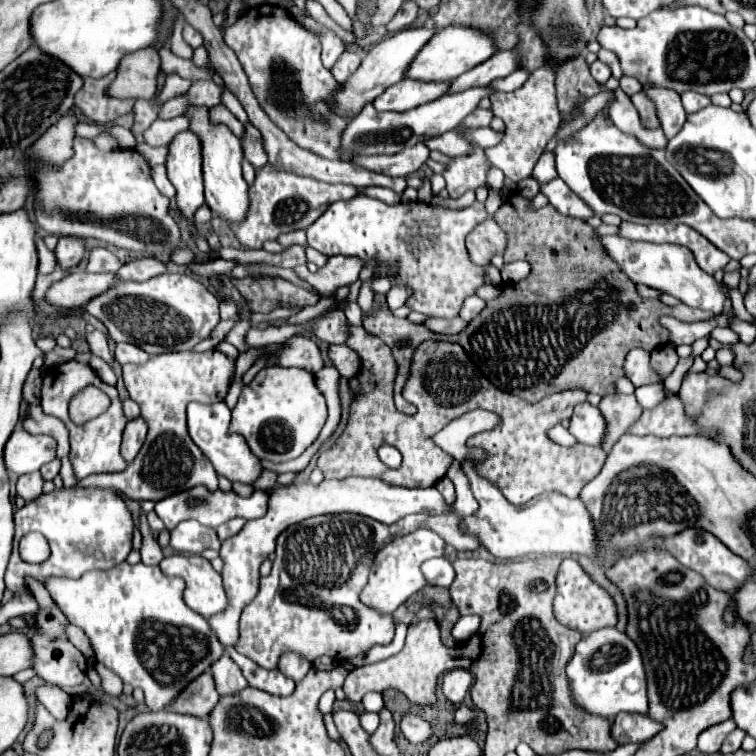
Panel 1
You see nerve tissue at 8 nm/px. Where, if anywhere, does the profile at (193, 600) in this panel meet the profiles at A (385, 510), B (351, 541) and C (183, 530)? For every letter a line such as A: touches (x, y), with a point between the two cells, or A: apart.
A: touches (225, 595)
B: apart
C: touches (186, 554)

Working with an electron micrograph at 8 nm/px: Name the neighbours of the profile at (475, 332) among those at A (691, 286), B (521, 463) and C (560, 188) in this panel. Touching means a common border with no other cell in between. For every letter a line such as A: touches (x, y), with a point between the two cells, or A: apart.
A: touches (617, 262)
B: touches (507, 391)
C: touches (565, 214)

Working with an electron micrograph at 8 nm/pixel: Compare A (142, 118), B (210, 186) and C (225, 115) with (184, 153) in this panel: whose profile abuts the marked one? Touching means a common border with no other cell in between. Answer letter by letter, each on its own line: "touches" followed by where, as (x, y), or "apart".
A: apart
B: touches (201, 162)
C: apart

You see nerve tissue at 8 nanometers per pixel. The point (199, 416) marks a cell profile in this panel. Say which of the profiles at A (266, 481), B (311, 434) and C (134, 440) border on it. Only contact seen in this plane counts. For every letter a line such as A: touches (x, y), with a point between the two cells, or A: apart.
A: touches (258, 477)
B: touches (243, 437)
C: apart

